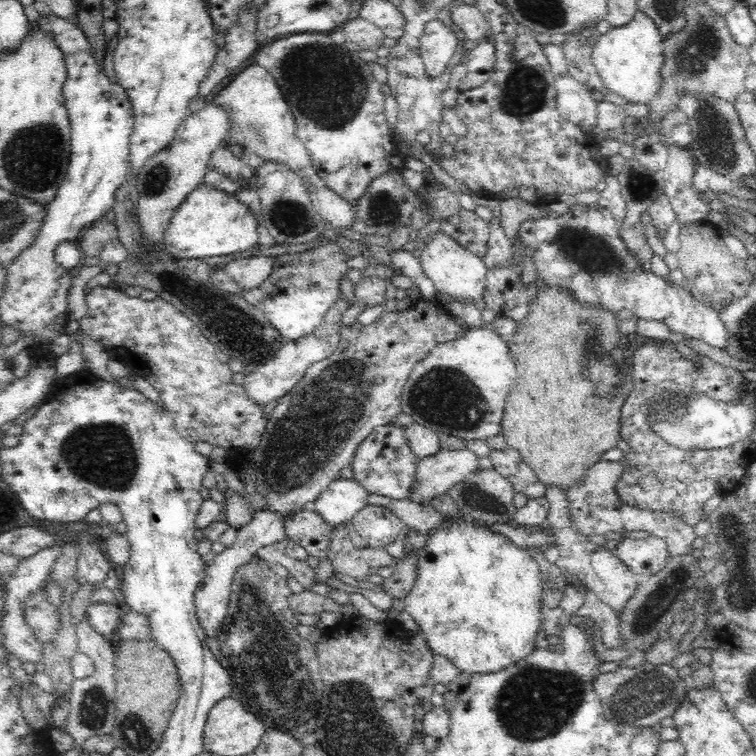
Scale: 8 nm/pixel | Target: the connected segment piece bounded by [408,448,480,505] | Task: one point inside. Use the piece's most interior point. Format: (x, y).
(434, 475)

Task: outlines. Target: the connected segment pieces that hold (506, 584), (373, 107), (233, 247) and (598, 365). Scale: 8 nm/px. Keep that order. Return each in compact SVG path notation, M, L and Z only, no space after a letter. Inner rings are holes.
M458 514L458 517L451 517L450 520L446 520L442 527L439 527L436 531L429 534L430 539L426 547L422 547L418 552L418 576L414 586L408 593L408 596L404 598L405 611L414 618L414 620L420 625L419 631L425 637L427 645L431 648L433 654L443 656L448 659L459 672L465 672L466 674L489 674L489 672L498 672L498 670L504 670L508 668L510 664L518 662L524 656L528 656L534 648L536 648L536 636L538 636L538 630L540 630L542 622L542 590L544 586L542 584L542 571L538 567L536 560L522 548L518 548L506 538L496 531L492 531L488 524L481 522L481 520L474 520L473 518L464 517L463 514Z
M302 31L260 46L251 62L266 68L275 78L296 119L296 137L304 143L311 163L323 182L342 199L356 203L372 180L384 173L400 173L405 167L407 155L400 151L388 128L381 84L374 80L369 62L357 48L336 45L327 33Z
M199 184L171 216L163 236L162 246L175 259L203 259L206 256L226 256L243 250L250 252L258 246L259 219L256 214L236 200L234 194Z
M546 285L540 288L536 292L536 296L530 300L528 314L517 323L516 332L507 341L509 353L514 359L518 376L506 400L506 408L501 424L501 436L506 439L510 448L520 453L522 461L536 473L537 479L543 482L546 487L557 484L558 486L563 486L563 489L567 491L570 486L574 486L580 480L587 469L593 468L598 462L601 462L602 455L611 448L616 447L618 441L621 440L621 409L629 398L631 390L634 389L634 383L630 379L621 380L616 374L616 370L621 362L618 354L618 344L620 344L620 336L622 335L618 328L620 321L617 314L603 306L578 302L567 288Z

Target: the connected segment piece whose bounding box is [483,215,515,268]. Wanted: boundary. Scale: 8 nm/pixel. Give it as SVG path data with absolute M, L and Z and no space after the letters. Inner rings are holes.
M492 216L489 224L489 239L487 252L483 256L484 264L487 267L506 266L508 262L512 262L514 256L514 246L510 239L506 237L501 219Z

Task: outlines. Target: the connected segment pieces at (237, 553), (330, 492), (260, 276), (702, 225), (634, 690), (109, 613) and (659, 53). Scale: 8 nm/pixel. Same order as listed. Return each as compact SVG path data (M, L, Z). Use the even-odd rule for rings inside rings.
M256 511L252 520L239 528L238 538L232 546L225 548L213 558L213 563L206 566L206 576L203 576L200 586L197 588L194 604L196 605L197 617L203 634L208 638L214 638L218 643L226 630L226 620L229 609L229 598L231 593L231 580L238 567L246 564L250 559L255 558L257 550L266 546L274 546L282 540L287 540L284 522L290 516L280 516L276 511Z
M340 478L320 493L311 508L324 518L332 528L351 521L366 504L369 492L354 479Z
M254 253L249 257L230 260L222 266L222 269L242 289L251 289L256 288L270 276L274 270L274 261L273 257Z
M706 219L682 225L679 240L680 248L676 254L679 259L678 267L682 270L694 298L720 312L727 304L749 291L754 274L748 269L744 259L728 252L722 232Z
M645 661L635 667L617 667L616 670L606 674L598 674L593 687L602 701L606 718L631 727L653 727L666 716L672 716L688 692L684 680L678 677L678 668L674 668L671 664L656 666Z
M90 602L87 606L87 617L90 625L110 644L114 644L114 632L122 615L122 604Z
M637 10L630 22L611 28L599 36L597 43L594 44L591 60L604 86L609 88L610 92L622 96L628 103L648 105L660 90L660 69L665 60L664 46L662 33L656 23Z

